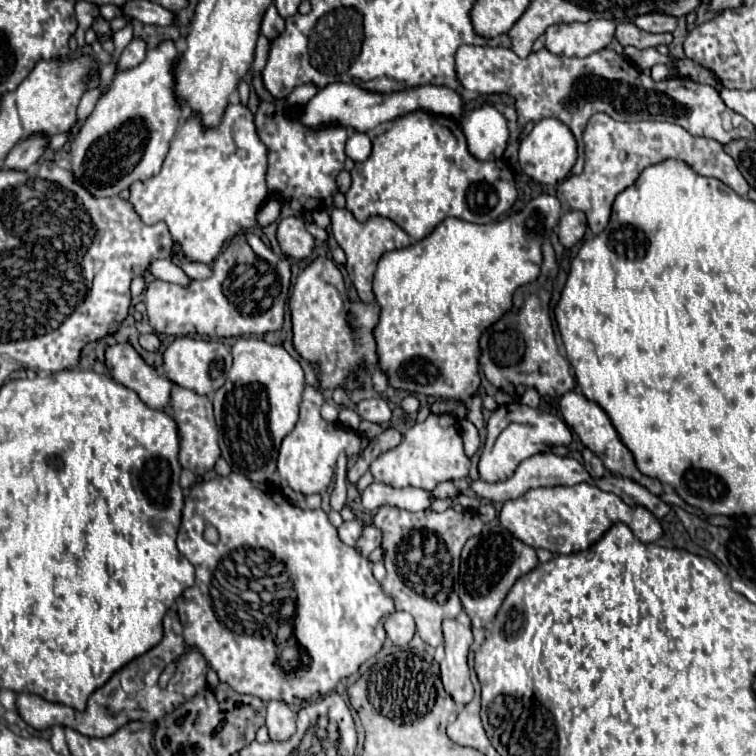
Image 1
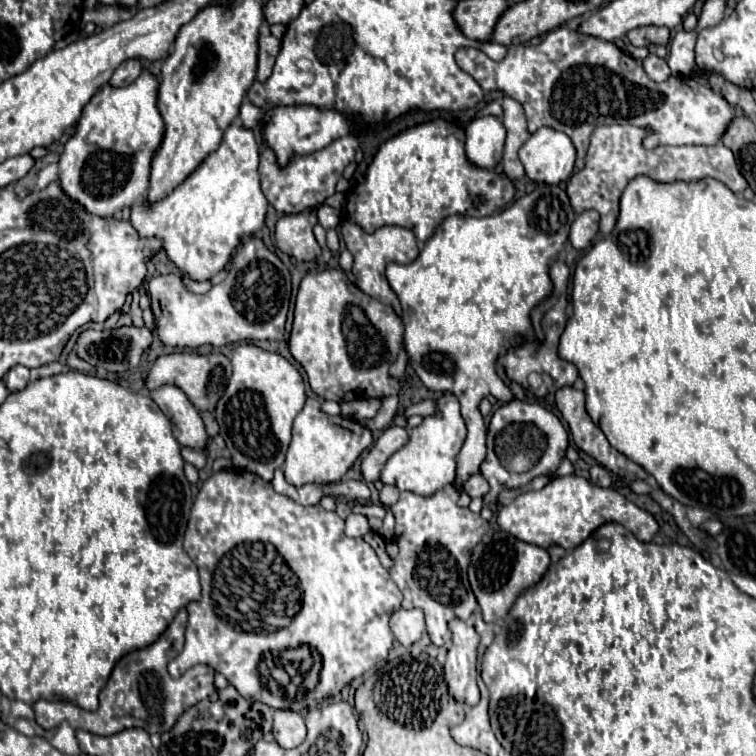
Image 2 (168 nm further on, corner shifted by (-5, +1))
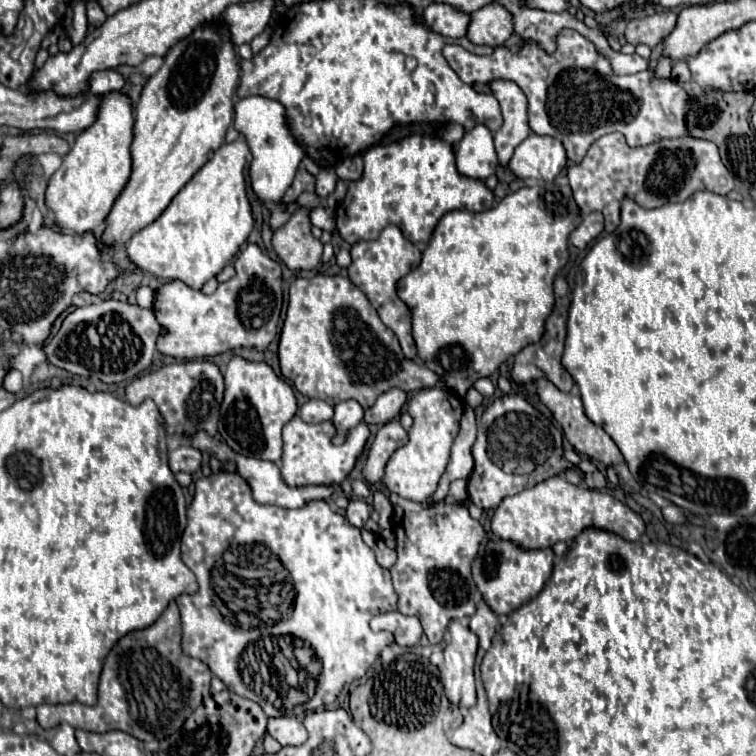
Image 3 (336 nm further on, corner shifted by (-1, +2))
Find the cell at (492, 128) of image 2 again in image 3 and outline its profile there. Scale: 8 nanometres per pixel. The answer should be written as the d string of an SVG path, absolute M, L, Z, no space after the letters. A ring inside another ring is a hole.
M477 125L465 133L455 151L457 171L465 177L485 181L495 173L497 153L493 147L493 135L485 125Z

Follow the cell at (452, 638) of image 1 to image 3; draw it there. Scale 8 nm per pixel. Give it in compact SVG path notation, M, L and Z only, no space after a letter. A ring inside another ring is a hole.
M459 621L449 625L451 641L445 645L445 663L441 665L441 683L445 695L451 703L459 707L475 705L475 653L477 637L469 627L463 627Z

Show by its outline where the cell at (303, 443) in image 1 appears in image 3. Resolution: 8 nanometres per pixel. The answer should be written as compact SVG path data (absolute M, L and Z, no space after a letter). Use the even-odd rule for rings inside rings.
M295 415L285 427L283 427L283 463L281 473L287 485L291 487L303 487L303 485L341 485L351 469L355 467L357 457L363 453L369 429L367 423L359 423L351 433L347 435L347 441L343 445L333 445L331 437L335 435L335 429L331 421L323 423L305 423L299 415Z

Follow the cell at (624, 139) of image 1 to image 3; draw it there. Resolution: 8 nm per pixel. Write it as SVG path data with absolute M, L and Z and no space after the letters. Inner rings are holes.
M611 133L595 141L585 159L579 165L569 167L567 177L581 213L589 215L591 211L601 211L607 233L613 233L619 225L623 197L633 199L643 209L655 209L665 203L685 201L695 191L727 195L733 189L733 177L721 163L717 145L693 137L661 139L651 145L629 147L621 133Z

